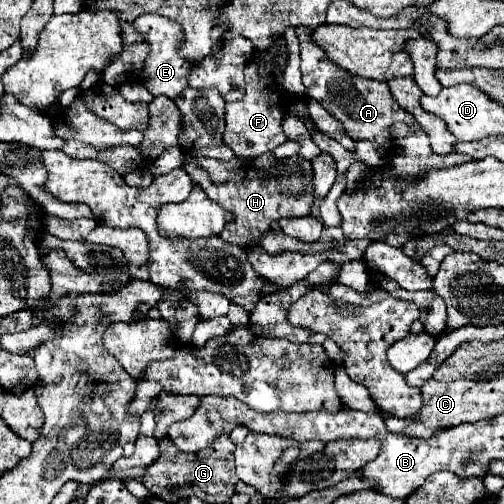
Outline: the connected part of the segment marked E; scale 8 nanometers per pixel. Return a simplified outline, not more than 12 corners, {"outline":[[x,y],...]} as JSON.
{"outline":[[141,15],[135,29],[149,41],[139,83],[177,97],[193,63],[179,55],[181,27]]}

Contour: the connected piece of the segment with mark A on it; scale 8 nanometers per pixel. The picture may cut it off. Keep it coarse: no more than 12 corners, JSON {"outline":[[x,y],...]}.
{"outline":[[297,27],[309,97],[337,117],[353,141],[391,143],[409,123],[389,85],[329,61]]}

